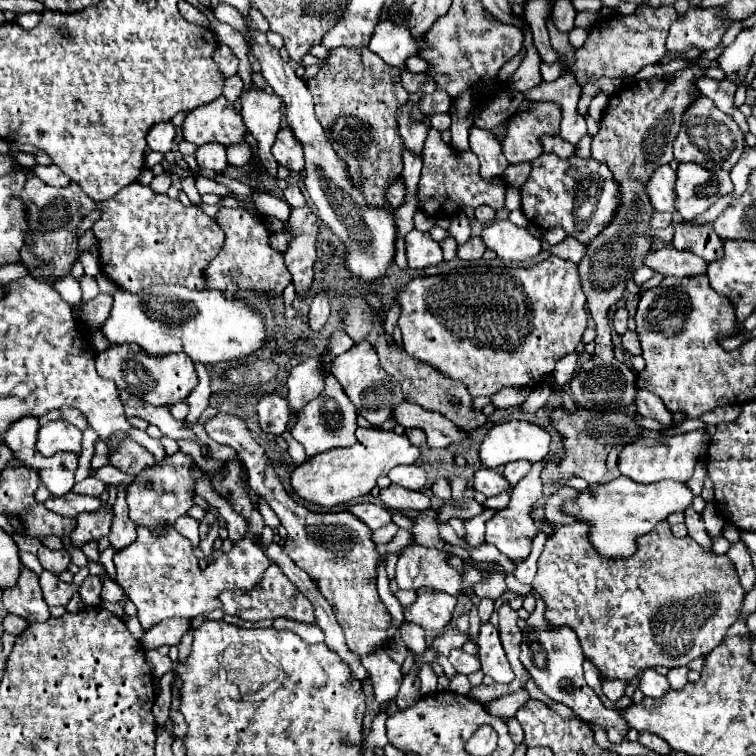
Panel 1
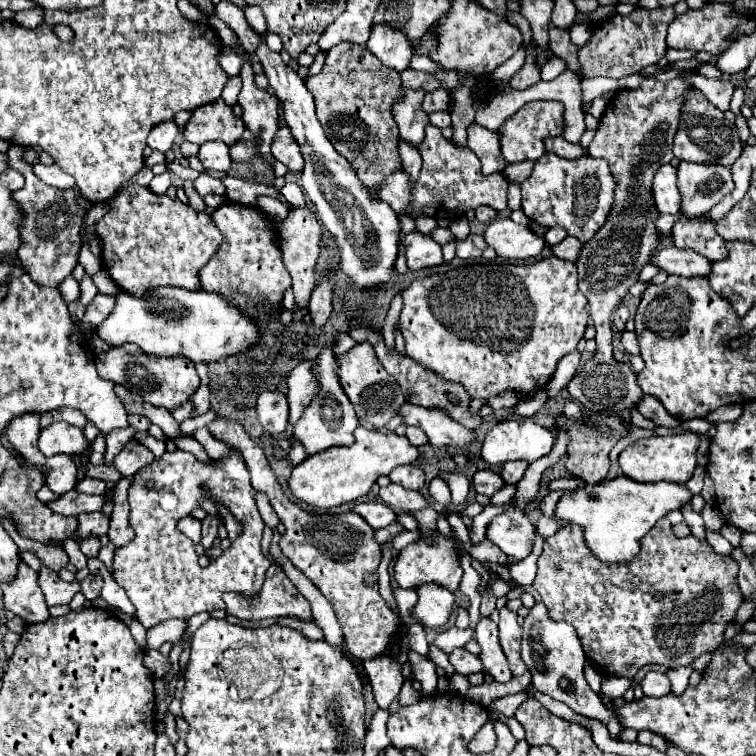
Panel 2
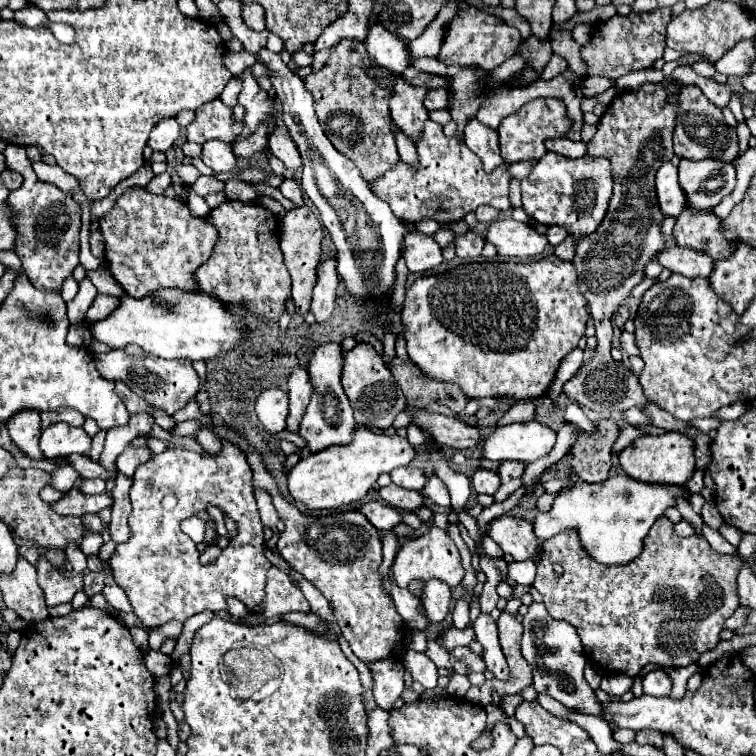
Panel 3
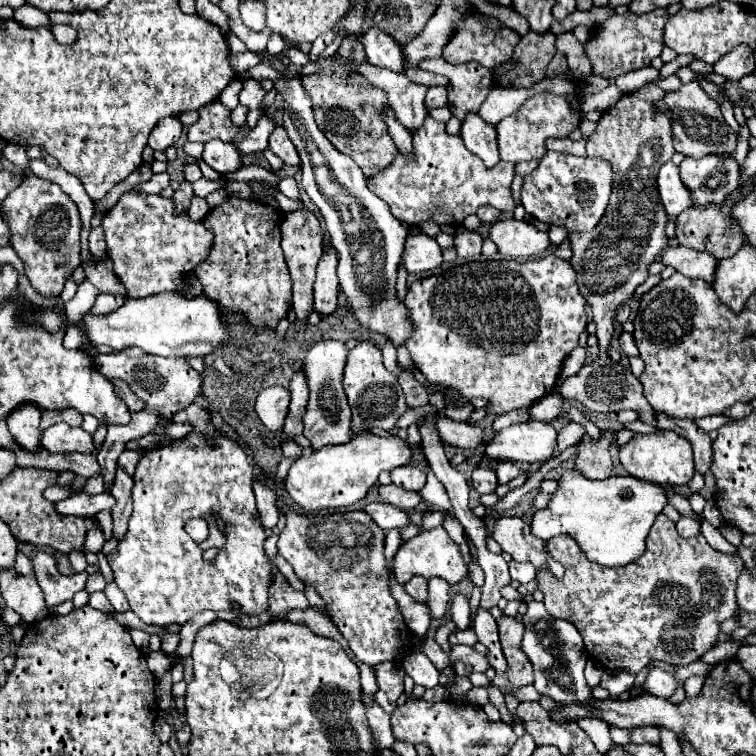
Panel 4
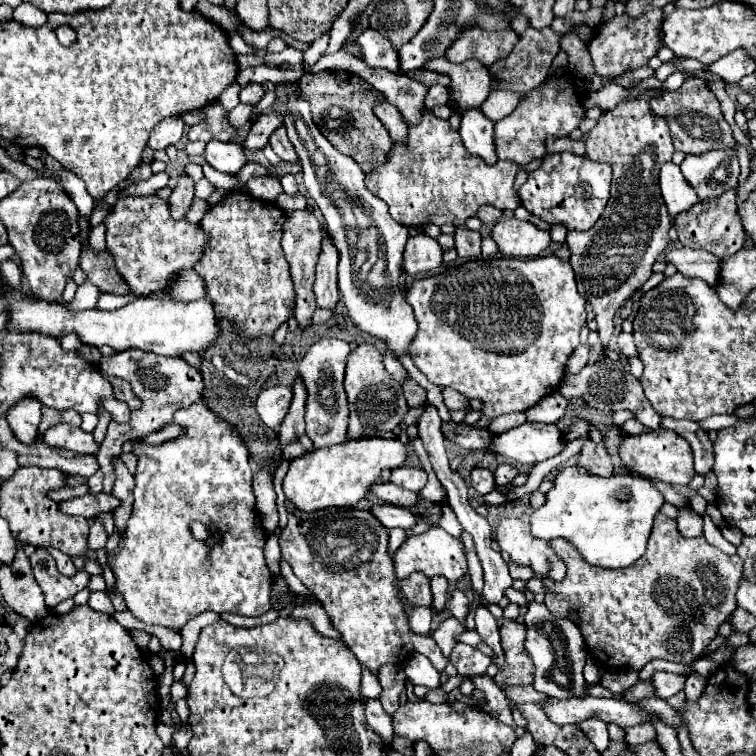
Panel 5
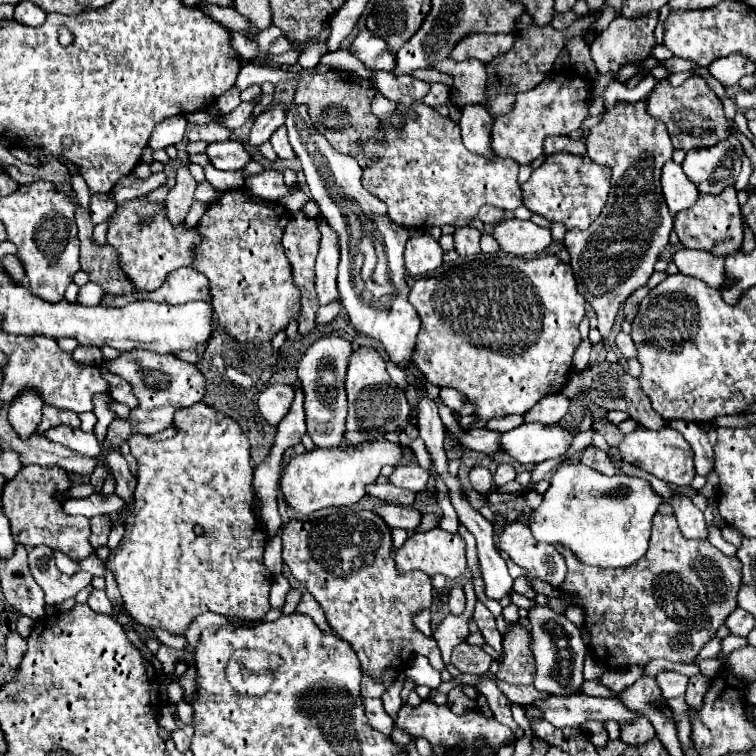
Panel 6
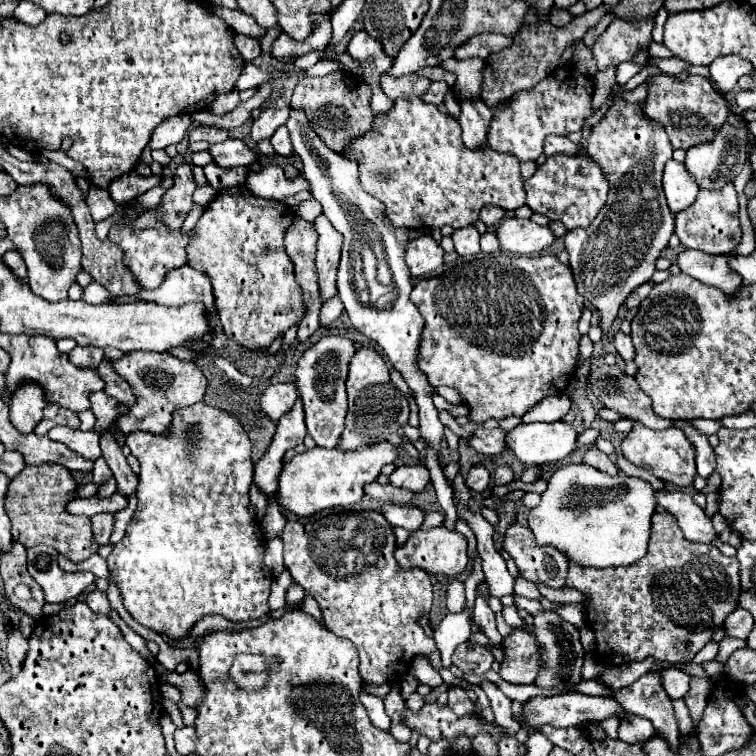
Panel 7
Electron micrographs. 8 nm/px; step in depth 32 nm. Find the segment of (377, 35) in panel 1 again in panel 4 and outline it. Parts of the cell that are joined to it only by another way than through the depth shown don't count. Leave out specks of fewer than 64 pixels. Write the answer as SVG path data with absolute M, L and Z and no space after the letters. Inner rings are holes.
M370 28L366 30L360 38L360 44L364 46L368 64L372 66L382 66L392 72L402 72L404 68L404 58L400 56L400 46L388 38L386 32L380 32L380 28Z

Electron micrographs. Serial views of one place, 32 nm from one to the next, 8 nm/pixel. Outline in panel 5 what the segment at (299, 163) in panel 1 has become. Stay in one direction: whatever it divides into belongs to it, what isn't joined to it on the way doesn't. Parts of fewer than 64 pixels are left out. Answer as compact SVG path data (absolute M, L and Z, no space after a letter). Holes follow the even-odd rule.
M284 126L276 128L276 132L270 136L270 146L282 160L288 160L288 162L296 162L298 160L296 152L294 152L294 148L292 148L286 132L284 132Z

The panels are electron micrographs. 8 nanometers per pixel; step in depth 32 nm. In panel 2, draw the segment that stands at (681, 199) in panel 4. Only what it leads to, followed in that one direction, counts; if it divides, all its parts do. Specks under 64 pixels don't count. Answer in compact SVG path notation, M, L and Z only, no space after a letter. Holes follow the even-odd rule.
M672 164L660 166L660 170L654 176L652 184L656 208L666 214L680 214L680 204L682 204L682 194L676 186L676 168Z

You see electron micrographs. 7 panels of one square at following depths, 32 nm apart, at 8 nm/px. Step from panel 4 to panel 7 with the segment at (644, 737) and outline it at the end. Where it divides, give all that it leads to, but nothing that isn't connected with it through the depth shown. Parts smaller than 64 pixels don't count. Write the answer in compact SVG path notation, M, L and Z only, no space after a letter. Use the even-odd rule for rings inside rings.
M624 714L624 720L620 720L620 728L618 728L618 738L628 742L628 744L636 744L642 740L648 740L654 732L654 726L650 720L636 716L636 714Z

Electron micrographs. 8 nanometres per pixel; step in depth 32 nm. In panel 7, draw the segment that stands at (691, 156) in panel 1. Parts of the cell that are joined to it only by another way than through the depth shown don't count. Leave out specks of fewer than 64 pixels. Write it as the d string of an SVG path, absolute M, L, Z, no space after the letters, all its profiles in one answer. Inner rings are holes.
M656 74L648 78L644 114L664 126L674 148L688 150L704 140L712 140L714 128L724 124L728 118L728 102L704 76L686 76L684 80L678 80L670 74Z

